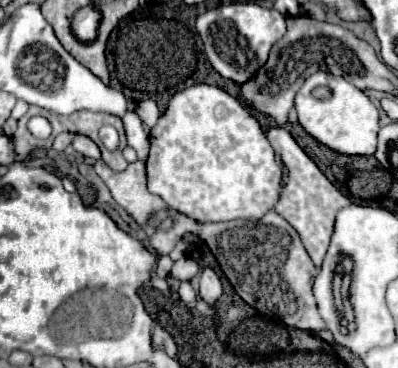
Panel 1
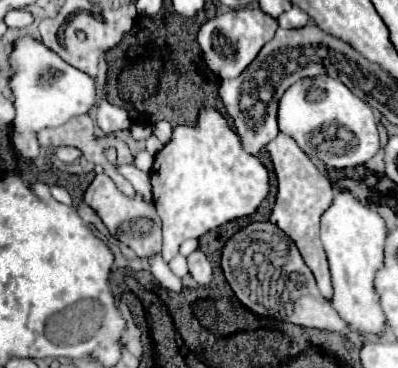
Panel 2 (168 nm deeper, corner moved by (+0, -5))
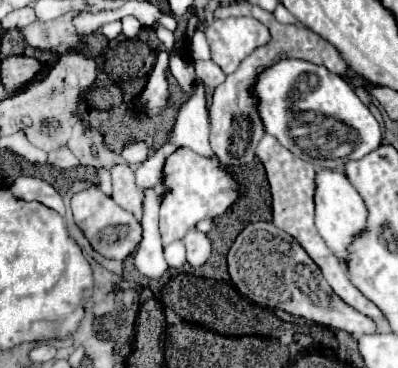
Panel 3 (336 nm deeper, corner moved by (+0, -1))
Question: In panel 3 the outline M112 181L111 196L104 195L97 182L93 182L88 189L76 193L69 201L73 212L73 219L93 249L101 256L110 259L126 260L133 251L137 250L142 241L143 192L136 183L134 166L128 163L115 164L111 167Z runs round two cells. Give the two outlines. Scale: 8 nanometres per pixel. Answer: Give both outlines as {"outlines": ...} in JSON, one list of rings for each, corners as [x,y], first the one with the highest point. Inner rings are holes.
{"outlines":[[[[128,163],[115,164],[111,167],[112,194],[114,201],[134,214],[139,220],[143,214],[143,192],[136,183],[134,166]]],[[[93,182],[88,189],[76,193],[69,201],[73,212],[73,219],[85,237],[89,240],[93,249],[101,256],[110,259],[126,260],[133,251],[137,250],[142,241],[142,224],[134,214],[120,207],[113,197],[104,195],[97,182]]]]}

